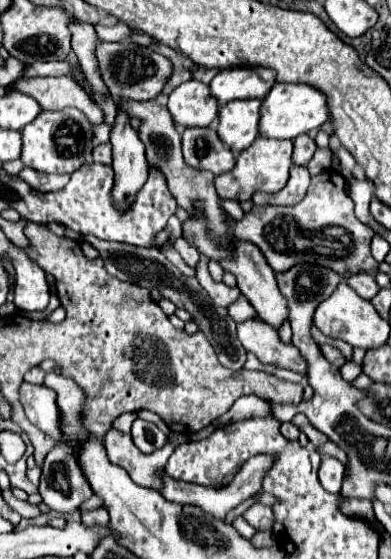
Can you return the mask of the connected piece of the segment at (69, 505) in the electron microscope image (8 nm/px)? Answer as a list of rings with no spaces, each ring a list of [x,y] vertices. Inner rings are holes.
[[[47,375],[45,385],[57,393],[57,409],[59,409],[59,419],[61,419],[61,441],[47,453],[45,463],[43,463],[43,473],[41,473],[41,483],[39,483],[39,495],[43,497],[43,503],[51,507],[57,513],[75,513],[79,505],[93,495],[91,485],[79,465],[79,449],[81,445],[91,437],[91,433],[83,427],[83,405],[85,405],[85,391],[75,385],[75,381],[59,377],[59,375]]]

